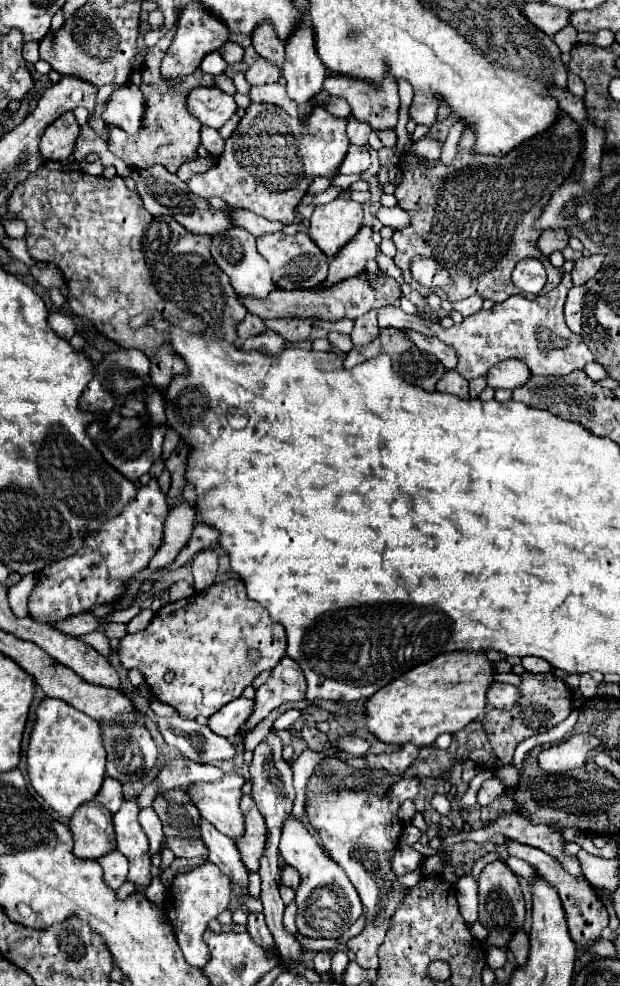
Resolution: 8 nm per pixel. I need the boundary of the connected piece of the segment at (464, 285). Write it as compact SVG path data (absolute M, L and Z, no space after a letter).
M561 112L555 126L551 126L545 134L523 142L523 146L517 146L517 150L511 150L499 158L473 152L475 132L471 130L471 126L465 126L459 140L457 156L451 164L443 164L441 160L427 160L415 156L413 152L403 152L399 158L399 170L403 178L395 186L395 196L399 200L399 206L411 218L409 218L409 226L393 234L393 242L397 246L395 264L401 270L409 270L413 256L429 256L435 262L439 262L451 276L451 286L439 288L435 292L439 298L453 302L453 300L463 300L473 294L479 294L483 300L493 300L497 304L517 294L517 288L511 282L511 270L515 268L515 264L523 258L537 258L543 262L549 274L543 292L553 290L561 282L563 272L559 268L553 268L549 258L543 256L541 250L537 248L537 240L541 232L535 228L535 222L541 216L545 204L551 200L551 194L573 172L581 156L583 138L585 138L583 126L579 126L575 120L571 120L571 116Z

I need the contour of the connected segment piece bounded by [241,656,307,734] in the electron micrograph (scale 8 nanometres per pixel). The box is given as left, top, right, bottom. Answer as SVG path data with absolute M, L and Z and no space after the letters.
M289 656L281 658L279 664L273 668L273 674L265 684L255 690L253 698L253 714L245 722L241 734L253 730L273 708L279 708L283 702L297 702L305 698L307 682L295 660Z

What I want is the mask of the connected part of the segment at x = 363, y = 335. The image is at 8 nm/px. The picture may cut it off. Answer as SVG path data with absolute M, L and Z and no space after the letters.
M371 310L355 322L355 328L351 332L351 340L355 346L361 346L361 344L369 344L377 334L379 334L379 324L375 318L375 310Z

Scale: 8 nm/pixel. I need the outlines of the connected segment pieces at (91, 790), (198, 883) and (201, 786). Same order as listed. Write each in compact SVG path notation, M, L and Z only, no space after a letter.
M45 698L37 706L35 714L27 750L27 774L31 786L53 810L65 818L71 818L83 802L95 798L103 784L105 748L101 728L95 720L89 720L87 714L57 698Z
M205 864L199 866L187 874L175 876L171 888L169 888L169 898L167 898L167 918L171 920L175 928L175 936L179 942L179 948L191 966L203 968L209 962L209 950L203 942L203 932L207 928L207 922L213 920L217 914L227 910L227 904L231 900L231 880L221 874L221 870L215 864Z
M231 772L217 782L191 784L187 788L187 796L197 806L201 818L209 820L225 836L239 838L243 836L243 814L239 810L243 784L245 778Z

